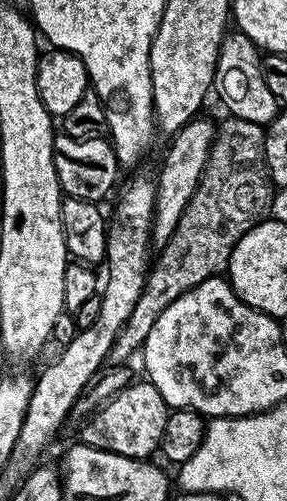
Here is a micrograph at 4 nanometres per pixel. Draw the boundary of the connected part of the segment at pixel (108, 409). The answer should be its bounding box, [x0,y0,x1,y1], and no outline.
[81,382,168,460]

